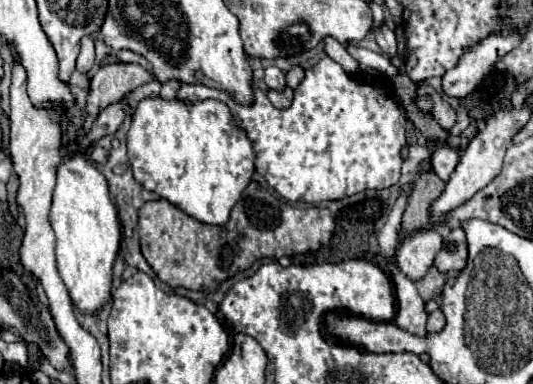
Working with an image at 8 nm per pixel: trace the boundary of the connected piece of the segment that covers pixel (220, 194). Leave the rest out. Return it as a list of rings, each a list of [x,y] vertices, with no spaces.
[[[145,99],[133,113],[127,155],[135,179],[161,199],[209,225],[225,225],[255,171],[255,151],[225,103]]]

